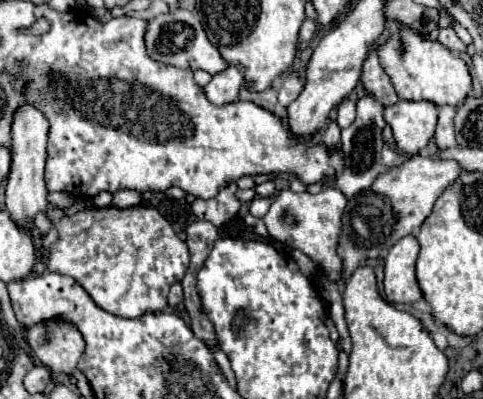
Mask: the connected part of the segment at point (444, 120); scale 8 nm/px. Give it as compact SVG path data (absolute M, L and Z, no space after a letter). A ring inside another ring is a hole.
M452 105L440 107L438 125L436 125L436 133L434 133L434 143L438 149L458 147L458 143L454 139L454 113L456 113L456 107L452 107Z

